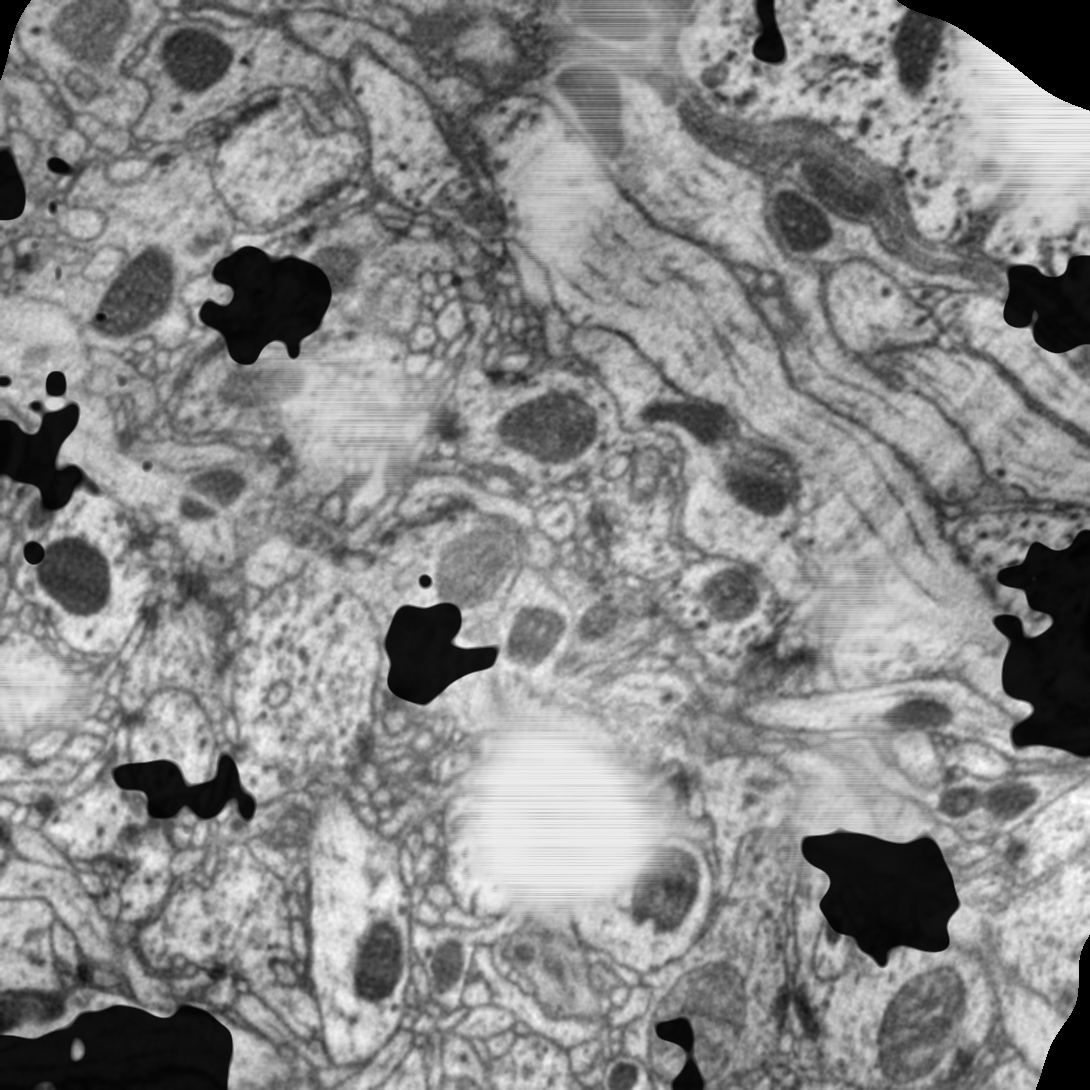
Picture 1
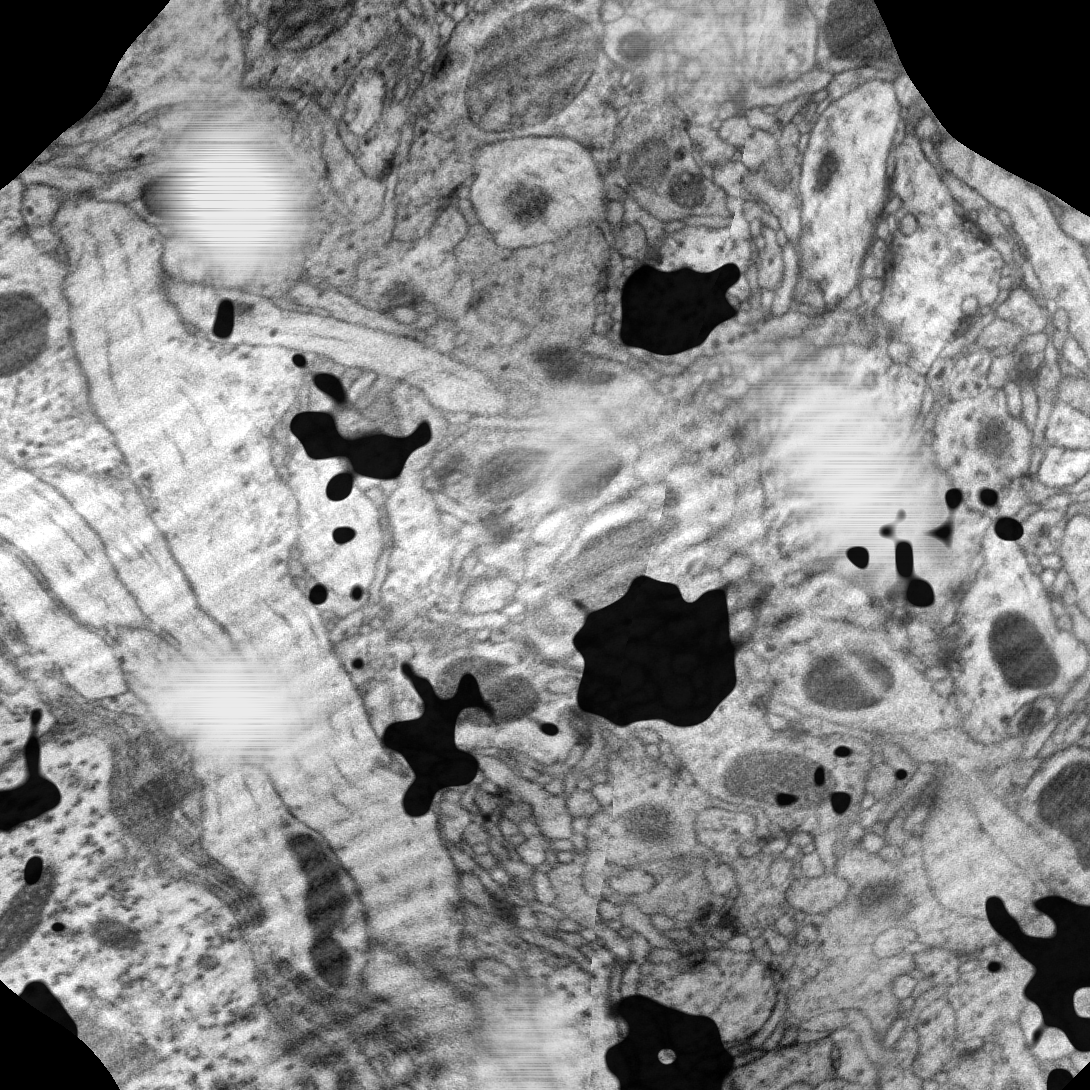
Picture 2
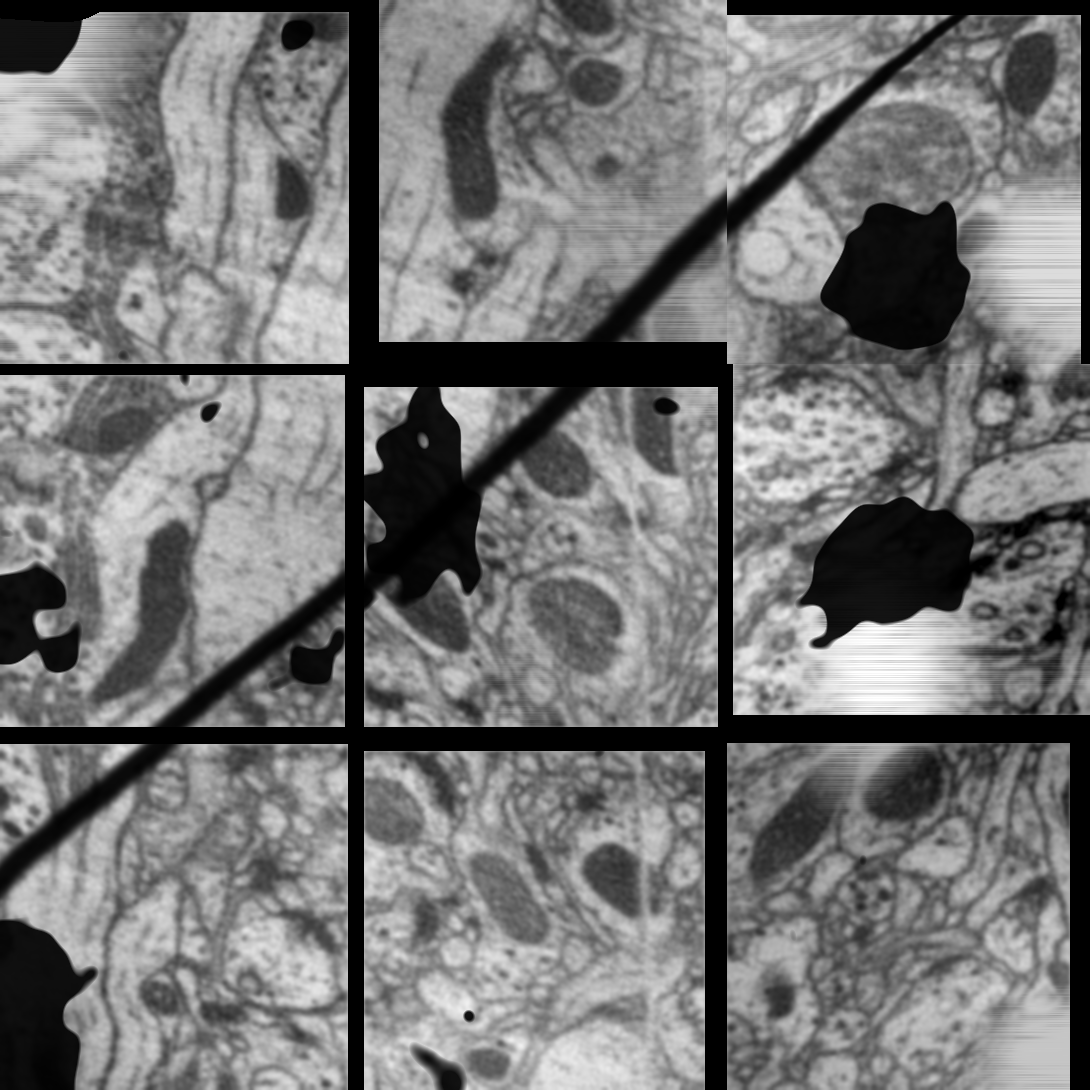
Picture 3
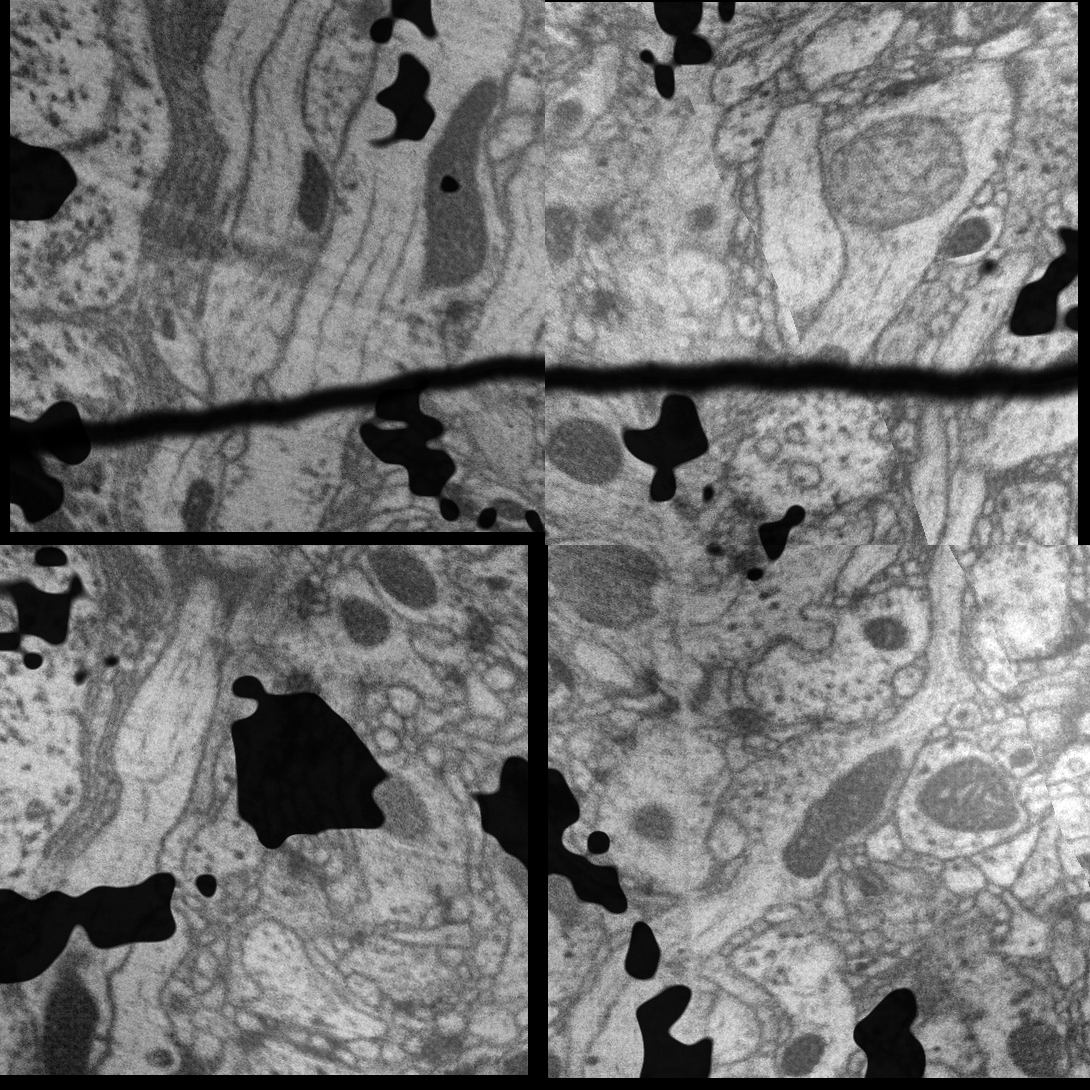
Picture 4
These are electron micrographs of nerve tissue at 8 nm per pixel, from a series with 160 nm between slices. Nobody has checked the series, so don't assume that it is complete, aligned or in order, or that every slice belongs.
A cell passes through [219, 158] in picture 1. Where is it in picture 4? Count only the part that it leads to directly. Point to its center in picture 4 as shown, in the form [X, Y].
[295, 995]

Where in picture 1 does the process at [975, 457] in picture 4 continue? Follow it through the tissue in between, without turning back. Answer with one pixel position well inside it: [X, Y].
[357, 922]

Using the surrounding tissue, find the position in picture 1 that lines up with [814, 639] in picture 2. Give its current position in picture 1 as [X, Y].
[259, 518]

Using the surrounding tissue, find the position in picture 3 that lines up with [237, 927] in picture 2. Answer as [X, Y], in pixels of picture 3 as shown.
[52, 618]

